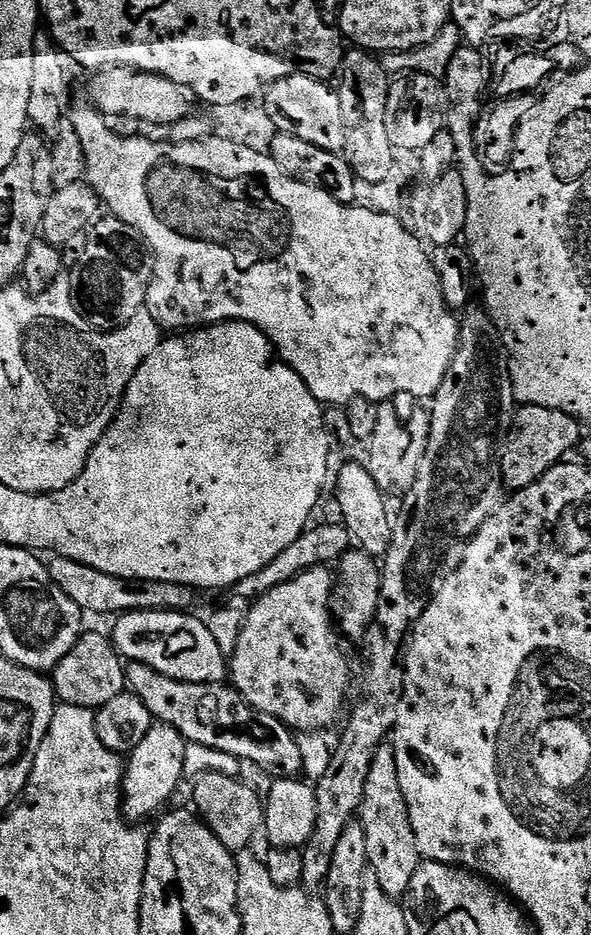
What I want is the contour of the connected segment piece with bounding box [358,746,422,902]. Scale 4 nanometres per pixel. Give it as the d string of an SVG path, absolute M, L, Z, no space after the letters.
M391 747L377 750L369 770L365 786L365 798L358 813L358 822L366 834L368 866L378 878L378 886L389 901L399 901L399 896L408 896L412 879L422 863L420 851L416 849L414 830L410 826L408 807L402 798L402 786L398 786L398 766Z

